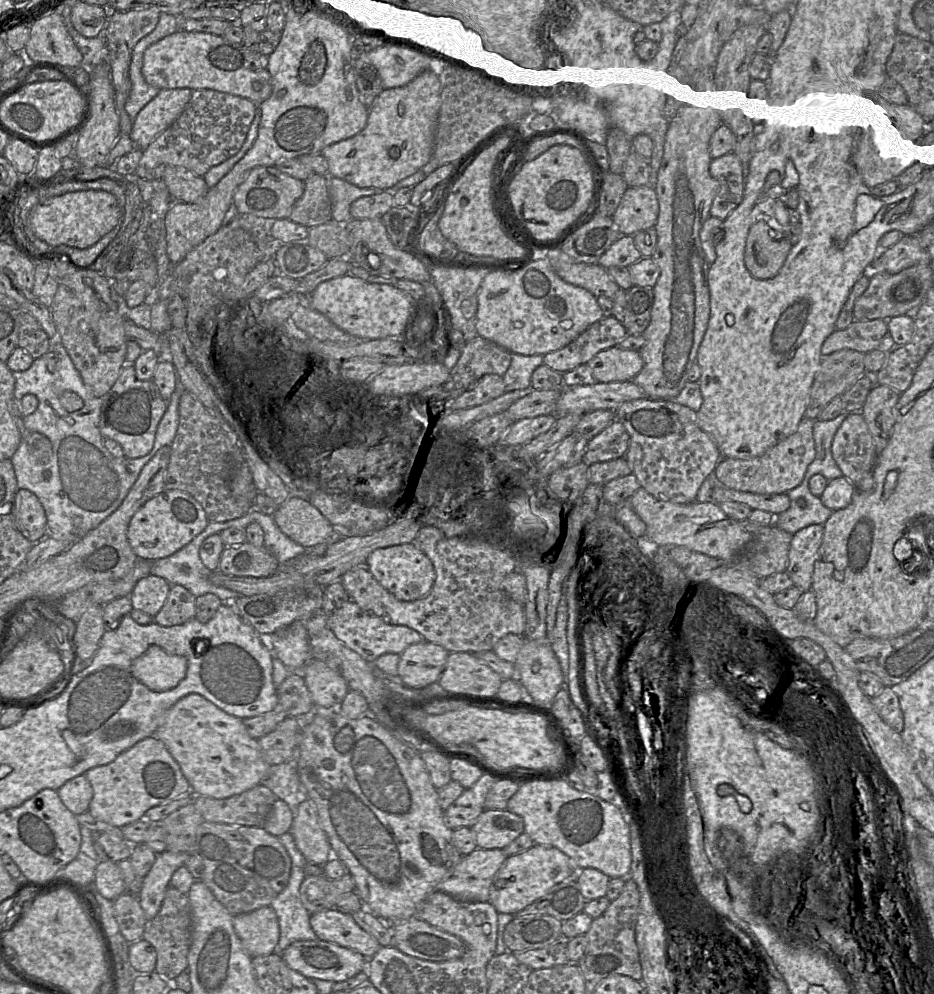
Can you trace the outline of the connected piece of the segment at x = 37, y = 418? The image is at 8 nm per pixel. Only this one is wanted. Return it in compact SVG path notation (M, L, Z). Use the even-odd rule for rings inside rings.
M59 335L57 337L57 340L51 340L51 350L49 350L49 351L54 351L57 354L57 356L59 357L59 364L57 365L57 370L55 370L54 372L50 372L48 370L47 359L39 358L39 359L35 359L33 361L32 365L30 366L30 368L28 368L27 370L21 371L21 372L12 372L12 375L15 379L15 387L14 387L14 399L15 399L15 401L19 402L27 394L33 394L38 399L38 407L37 407L36 411L34 413L26 416L26 417L23 417L23 421L24 421L25 427L28 430L38 432L50 440L50 442L52 444L51 457L50 457L48 463L46 463L46 464L41 463L33 455L33 453L31 452L30 446L27 444L27 442L22 440L17 451L15 452L13 457L11 458L11 462L12 462L12 465L14 468L18 489L28 490L28 491L32 492L33 494L35 494L44 508L46 519L47 519L47 536L52 537L52 538L59 540L59 541L62 541L62 542L73 543L77 540L82 539L91 530L96 528L102 521L104 521L110 514L112 514L120 506L120 504L123 502L123 500L127 496L131 487L134 485L136 480L138 479L142 468L150 461L150 459L156 454L156 452L160 448L162 448L163 446L170 446L171 445L171 443L173 442L173 439L176 435L178 424L179 424L179 401L180 401L180 397L186 390L181 386L181 384L178 382L178 379L177 379L176 388L175 388L172 396L171 396L171 398L167 402L166 412L164 413L164 415L163 415L163 417L162 417L162 419L161 419L161 421L157 427L154 445L153 445L153 448L149 454L147 454L146 456L140 457L140 458L135 458L135 459L127 458L127 457L116 458L105 447L105 438L102 436L102 434L100 432L100 428L99 428L102 405L105 403L105 401L107 401L107 394L103 397L95 397L92 394L92 392L85 386L85 384L81 378L80 373L78 372L78 370L73 365L72 360L70 359L67 351L65 350L62 343L60 342ZM65 390L75 392L77 395L79 395L80 398L84 402L83 408L81 408L80 410L75 411L75 412L68 412L67 410L65 410L59 401L60 393L65 391Z

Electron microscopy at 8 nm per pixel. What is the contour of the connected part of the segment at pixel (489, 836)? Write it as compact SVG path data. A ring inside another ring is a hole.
M485 809L471 829L478 848L504 849L524 833L524 822L508 810Z

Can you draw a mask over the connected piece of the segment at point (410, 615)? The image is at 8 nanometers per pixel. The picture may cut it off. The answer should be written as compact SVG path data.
M422 526L412 542L433 563L436 579L430 592L414 601L397 599L386 590L364 566L355 566L342 577L341 583L349 601L356 603L370 616L376 616L389 624L403 625L419 632L425 640L444 647L448 652L477 653L493 650L499 639L507 634L523 635L525 612L523 603L512 599L503 590L503 579L518 569L517 555L512 549L512 530L509 528L496 534L473 533L466 528L465 536L447 537L435 526Z

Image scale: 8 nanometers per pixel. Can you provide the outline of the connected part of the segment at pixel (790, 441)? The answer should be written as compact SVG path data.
M804 417L795 433L760 456L751 459L722 457L714 470L718 484L729 489L756 494L781 494L796 488L803 481L808 466L816 457L814 423L815 419Z

